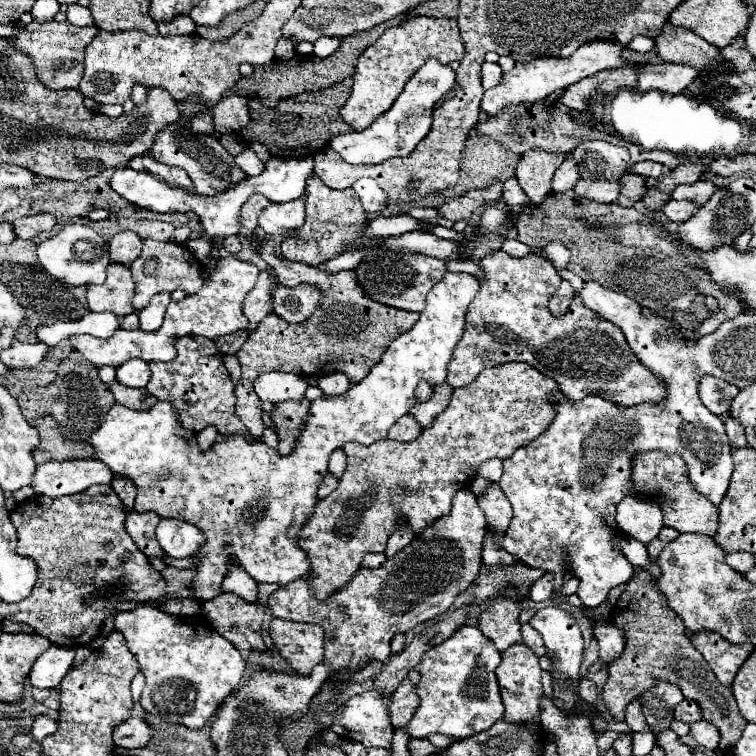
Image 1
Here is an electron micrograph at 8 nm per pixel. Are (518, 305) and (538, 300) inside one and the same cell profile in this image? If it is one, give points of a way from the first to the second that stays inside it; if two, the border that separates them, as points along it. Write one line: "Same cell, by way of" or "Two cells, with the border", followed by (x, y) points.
Same cell, by way of (527, 303)

